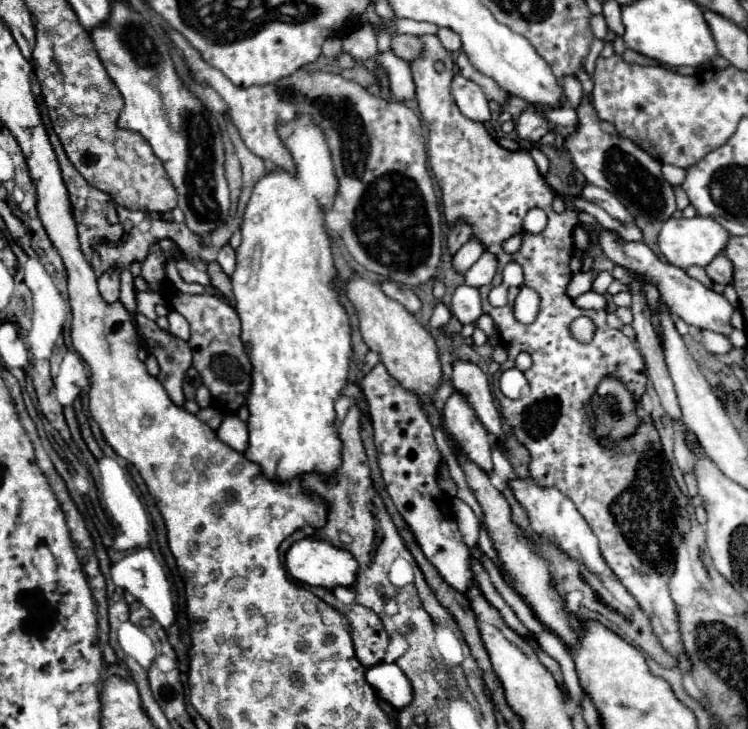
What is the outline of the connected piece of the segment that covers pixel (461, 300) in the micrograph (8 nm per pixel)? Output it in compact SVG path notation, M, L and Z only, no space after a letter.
M466 283L460 285L452 295L452 313L462 325L474 323L482 315L480 291Z

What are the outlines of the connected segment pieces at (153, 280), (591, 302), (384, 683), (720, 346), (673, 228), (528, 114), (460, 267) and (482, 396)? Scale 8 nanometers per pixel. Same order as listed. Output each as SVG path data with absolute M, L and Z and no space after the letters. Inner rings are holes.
M160 241L150 249L150 255L142 261L142 277L148 283L150 291L160 291L160 285L164 281L164 263L166 259L176 251L172 241Z
M586 291L574 299L574 305L580 309L604 309L606 299L596 291Z
M380 663L366 669L366 681L374 687L380 701L402 709L412 701L412 687L396 663Z
M700 329L700 343L710 353L728 353L732 349L732 343L726 335L712 333L712 331L706 331L706 329Z
M698 215L692 219L670 217L668 221L662 223L662 229L658 233L658 247L670 265L676 265L682 269L690 265L706 267L724 249L728 237L730 237L728 231L720 223L716 223L712 217L698 217Z
M534 107L526 109L518 123L516 123L516 133L518 133L518 139L520 141L526 141L526 143L536 143L540 137L544 137L546 133L550 131L550 123L546 119L542 119Z
M470 237L468 243L464 243L464 245L458 249L458 253L454 255L454 269L456 269L458 273L466 273L466 271L478 261L478 257L480 257L482 253L484 253L482 241L480 241L478 237Z
M456 361L454 363L452 385L458 393L462 393L466 397L468 405L472 407L472 411L476 413L476 417L484 425L484 429L490 435L500 439L500 435L502 435L502 417L500 417L500 411L494 405L492 395L490 395L488 377L484 375L484 371L474 363Z

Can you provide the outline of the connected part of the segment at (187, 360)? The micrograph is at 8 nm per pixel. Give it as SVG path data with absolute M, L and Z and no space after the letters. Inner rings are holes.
M142 313L136 315L136 321L146 337L150 351L158 359L158 365L160 365L158 381L168 391L170 399L182 407L184 405L182 379L184 379L186 369L192 365L192 351L190 351L188 343L162 331L154 321L146 319Z

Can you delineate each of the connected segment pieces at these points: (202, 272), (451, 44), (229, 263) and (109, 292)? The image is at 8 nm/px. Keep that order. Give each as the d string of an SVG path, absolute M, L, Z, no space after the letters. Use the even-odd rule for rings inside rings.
M178 259L178 273L186 283L200 283L200 285L210 283L205 264L198 267L186 259Z
M440 27L440 29L438 29L438 39L442 41L442 45L444 45L448 51L460 51L460 47L462 47L460 37L458 37L452 29Z
M224 245L220 251L218 251L218 263L220 263L220 267L222 267L222 271L228 275L228 277L232 277L232 273L234 273L234 251L230 249L230 245Z
M118 269L106 271L106 273L98 279L98 289L100 289L100 295L104 297L106 303L116 303L116 301L118 301L118 291L120 291Z

